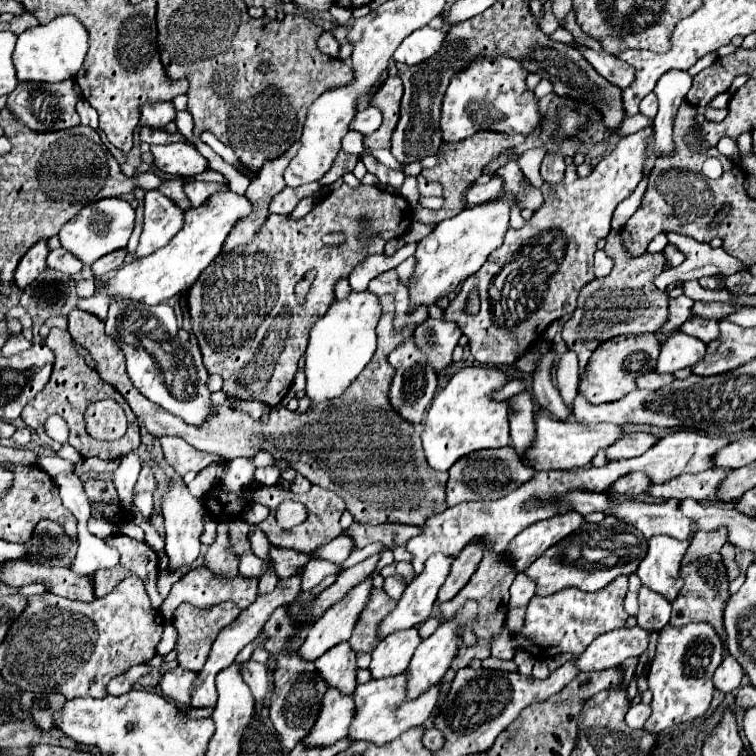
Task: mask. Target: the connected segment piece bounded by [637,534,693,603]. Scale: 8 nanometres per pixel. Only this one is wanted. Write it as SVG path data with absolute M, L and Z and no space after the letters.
M669 535L651 537L647 557L641 561L637 575L645 587L663 595L669 603L677 599L683 579L679 577L681 559L691 543L692 536L687 541L677 541Z

